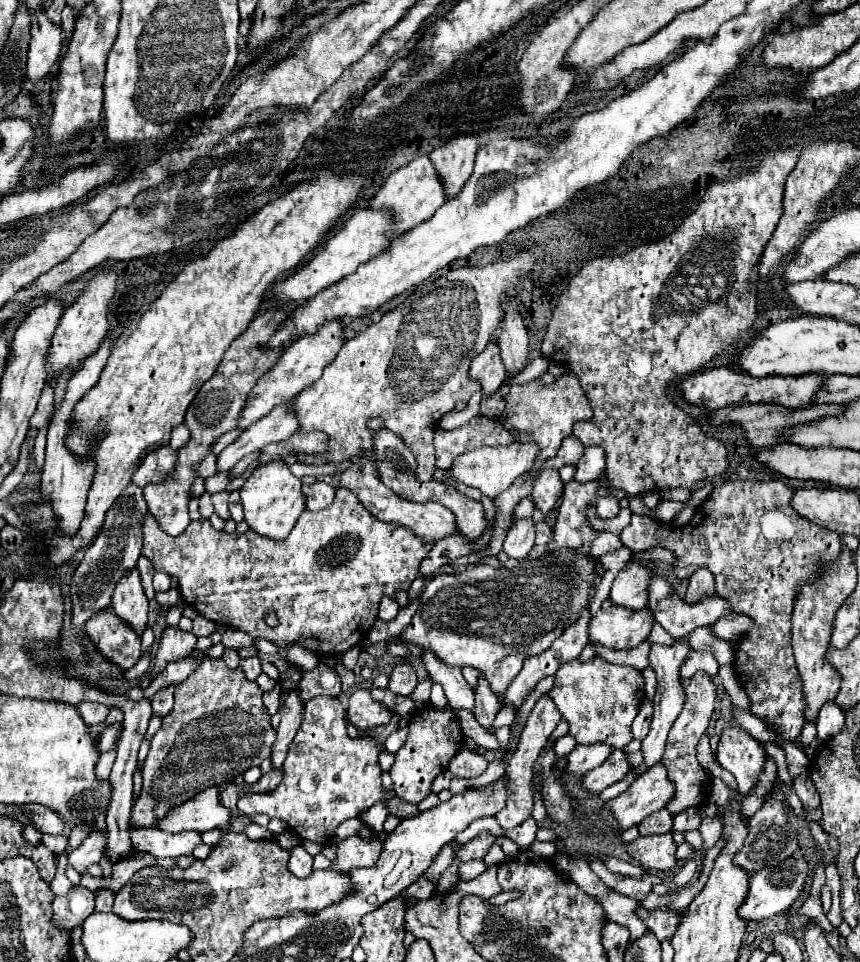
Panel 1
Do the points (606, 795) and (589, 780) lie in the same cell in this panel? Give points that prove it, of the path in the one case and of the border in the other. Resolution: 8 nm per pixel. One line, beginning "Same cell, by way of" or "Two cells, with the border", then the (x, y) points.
Two cells, with the border (600, 793), (602, 793), (609, 786), (621, 781), (627, 775), (627, 773), (633, 770)

